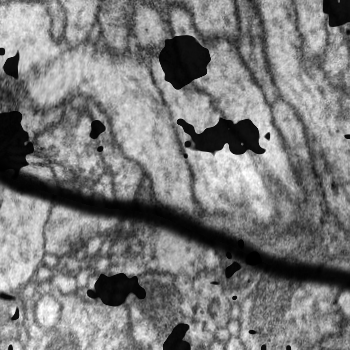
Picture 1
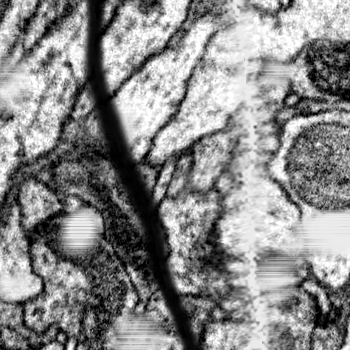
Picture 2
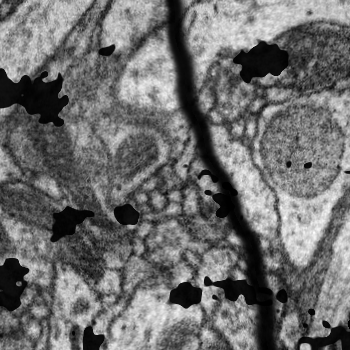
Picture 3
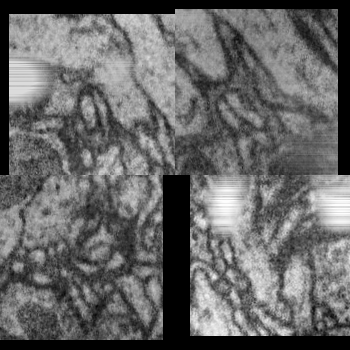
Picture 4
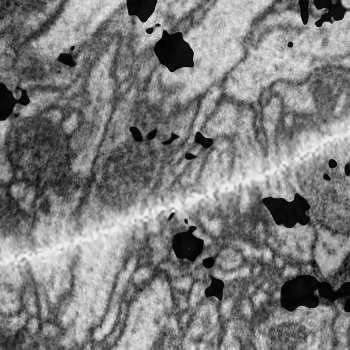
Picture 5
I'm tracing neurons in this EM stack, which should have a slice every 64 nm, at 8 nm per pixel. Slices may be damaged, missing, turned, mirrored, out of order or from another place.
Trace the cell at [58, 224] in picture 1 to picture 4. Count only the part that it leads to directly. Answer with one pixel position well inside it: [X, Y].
[57, 212]

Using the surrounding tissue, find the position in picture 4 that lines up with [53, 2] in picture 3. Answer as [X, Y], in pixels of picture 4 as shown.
[286, 46]

